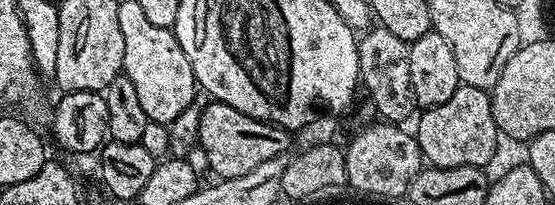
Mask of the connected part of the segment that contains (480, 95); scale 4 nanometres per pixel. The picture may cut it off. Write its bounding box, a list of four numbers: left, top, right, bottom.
[416,83,500,168]

